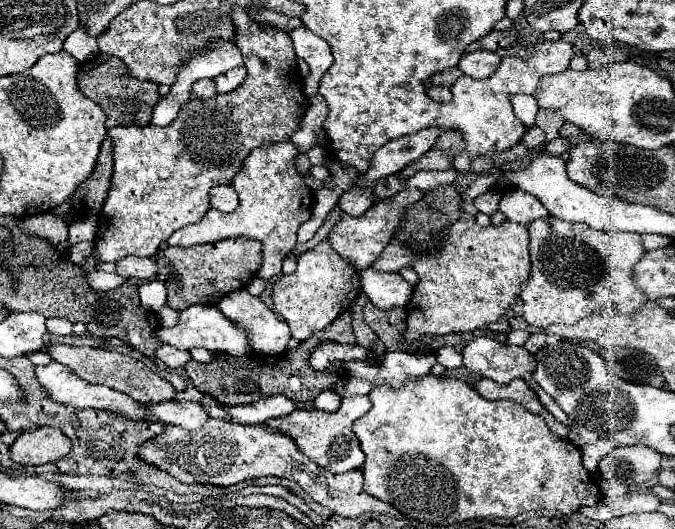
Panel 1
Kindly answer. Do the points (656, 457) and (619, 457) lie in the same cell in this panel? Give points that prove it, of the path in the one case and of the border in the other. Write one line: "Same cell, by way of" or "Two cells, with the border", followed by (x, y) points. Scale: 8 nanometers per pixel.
Same cell, by way of (638, 459)

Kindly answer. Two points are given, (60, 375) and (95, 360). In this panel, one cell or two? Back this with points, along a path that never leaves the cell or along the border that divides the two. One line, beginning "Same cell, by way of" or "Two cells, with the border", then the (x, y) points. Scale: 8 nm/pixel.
Two cells, with the border (53, 361), (64, 364), (72, 372), (75, 372), (75, 375), (80, 376), (82, 380), (90, 384), (108, 386), (108, 388), (127, 394), (134, 399)

